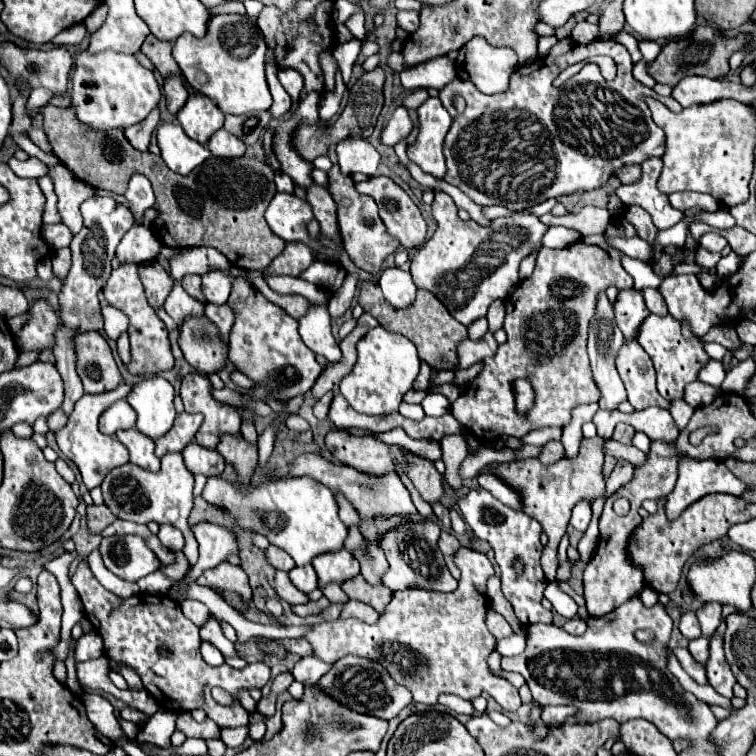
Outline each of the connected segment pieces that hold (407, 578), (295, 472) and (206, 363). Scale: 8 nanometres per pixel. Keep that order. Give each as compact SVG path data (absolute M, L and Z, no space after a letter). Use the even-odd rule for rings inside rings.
M408 522L402 524L398 530L392 530L386 536L382 536L380 548L384 550L390 564L390 570L382 576L382 584L388 586L392 592L408 588L454 592L458 582L444 564L442 552L438 550L438 538L440 538L440 526L434 522L422 522L422 524Z
M306 452L294 458L290 464L288 478L298 478L298 476L308 476L330 488L334 494L342 494L354 510L366 518L366 520L376 520L376 518L392 518L392 516L408 516L408 514L418 514L410 492L404 488L404 484L398 480L398 476L384 476L384 480L376 480L374 476L364 476L362 472L356 472L354 468L342 466L342 464L332 464L324 460L320 454Z
M186 318L180 330L180 348L188 364L204 374L218 372L226 362L228 346L220 342L218 328L208 318Z

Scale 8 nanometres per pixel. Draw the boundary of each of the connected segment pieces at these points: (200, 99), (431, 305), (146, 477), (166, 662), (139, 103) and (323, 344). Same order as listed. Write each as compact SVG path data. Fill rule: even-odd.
M202 94L190 96L176 118L184 132L200 144L206 144L212 138L212 134L224 126L222 110Z
M368 280L368 282L360 284L358 304L364 308L364 312L372 314L380 322L380 326L386 326L386 330L400 332L406 338L410 338L414 342L414 346L418 348L420 360L428 362L436 370L454 368L454 364L456 364L456 344L468 336L468 328L464 324L460 324L458 320L454 320L450 316L450 312L446 310L446 306L432 292L418 290L416 302L410 308L398 310L384 300L384 296L380 292L380 286L376 282Z
M166 454L162 458L162 468L160 472L148 472L142 470L136 464L124 464L120 468L114 468L108 472L108 476L102 482L102 494L104 494L104 504L122 520L132 520L138 524L148 524L148 522L158 522L158 524L172 524L180 530L190 532L188 526L188 514L194 506L194 476L188 472L184 466L184 460L180 454Z
M82 562L72 576L72 584L80 594L84 604L84 616L92 622L94 630L104 640L104 654L106 658L124 664L142 678L144 688L152 694L152 698L174 712L188 712L202 708L208 718L212 718L220 728L226 726L244 726L248 724L250 714L242 708L238 700L240 690L262 688L270 680L270 668L266 662L248 664L244 670L236 670L228 664L220 668L208 666L200 656L200 636L198 626L188 620L178 602L170 600L166 594L150 596L150 594L136 594L130 598L120 598L108 592L90 572L88 564ZM220 686L232 694L232 706L220 706L212 700L210 688Z
M86 50L80 52L74 60L72 68L72 104L76 106L78 120L88 124L90 128L128 128L148 116L148 112L158 106L160 102L160 88L154 74L144 68L132 54L116 54L116 52L102 52L100 56L90 56Z
M312 306L306 316L300 318L300 336L304 344L314 352L324 356L328 362L340 360L340 348L330 332L330 314L326 306Z

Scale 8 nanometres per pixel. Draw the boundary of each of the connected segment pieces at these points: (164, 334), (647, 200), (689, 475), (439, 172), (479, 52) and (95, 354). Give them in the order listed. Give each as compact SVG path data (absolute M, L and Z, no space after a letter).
M120 264L120 268L116 268L112 272L112 276L110 276L110 280L102 292L104 292L104 298L110 306L116 306L130 316L128 336L130 336L130 344L132 344L132 360L128 364L128 372L130 374L154 376L154 374L172 370L174 368L174 356L170 352L168 330L166 330L164 322L160 320L160 316L156 314L156 310L148 304L148 300L144 296L144 288L140 284L136 264Z
M648 158L642 164L642 180L636 184L622 184L616 190L616 196L626 204L638 204L646 208L646 212L652 216L652 222L658 230L672 228L682 218L682 212L672 208L668 202L668 196L662 194L656 188L656 180L662 172L662 160L660 158Z
M682 456L678 464L676 488L666 496L666 516L676 520L692 502L712 492L726 492L740 496L746 490L720 460L696 460Z
M436 96L428 98L418 108L418 118L420 118L420 132L416 136L416 142L408 146L406 154L424 172L442 178L446 172L442 142L452 124L452 116L446 112L440 98Z
M480 36L458 50L456 72L460 80L472 82L482 94L508 90L508 78L518 68L518 56L512 48L494 48Z
M94 330L76 334L72 344L76 350L76 370L88 394L114 390L122 382L112 350L102 334Z

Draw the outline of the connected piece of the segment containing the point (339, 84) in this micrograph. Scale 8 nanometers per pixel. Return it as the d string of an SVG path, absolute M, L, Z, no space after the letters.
M340 69L336 73L335 80L334 92L324 93L319 105L319 117L326 121L329 121L339 111L342 96L347 89L347 86L343 82Z

